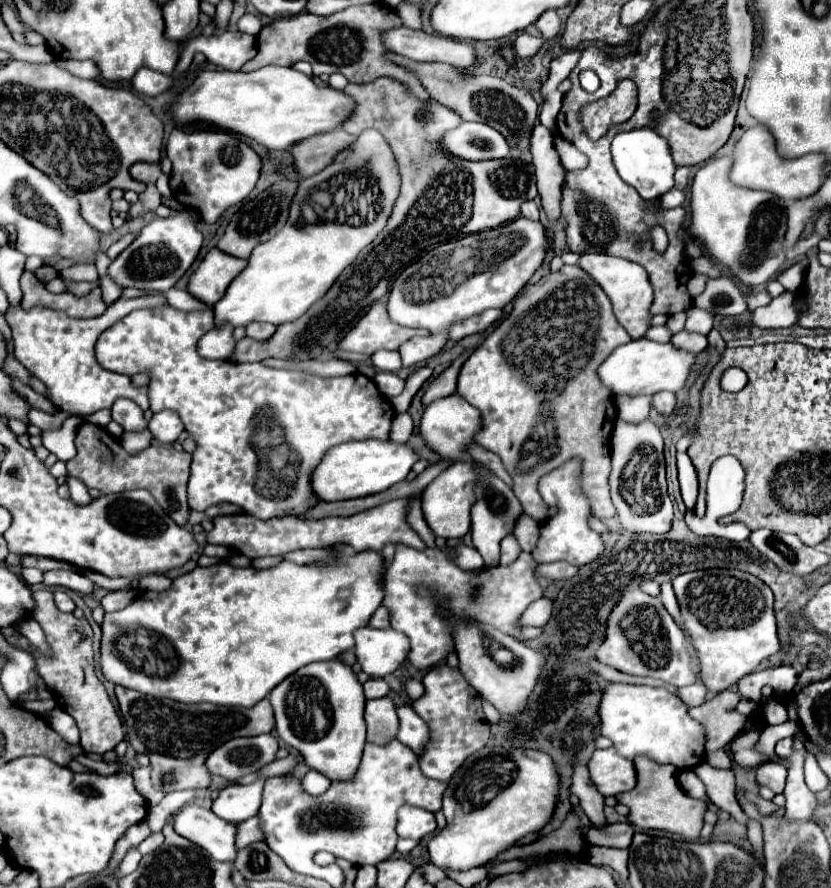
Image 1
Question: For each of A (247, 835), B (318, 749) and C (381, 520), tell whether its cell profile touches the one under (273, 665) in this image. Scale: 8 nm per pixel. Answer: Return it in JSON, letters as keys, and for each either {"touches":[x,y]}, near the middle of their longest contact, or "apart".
{"A":"apart","B":{"touches":[300,668]},"C":{"touches":[368,549]}}

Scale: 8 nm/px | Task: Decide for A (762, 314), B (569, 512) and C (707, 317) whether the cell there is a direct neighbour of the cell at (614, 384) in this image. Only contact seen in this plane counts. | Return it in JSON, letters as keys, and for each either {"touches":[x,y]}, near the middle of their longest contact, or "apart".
{"A":"apart","B":"apart","C":"apart"}

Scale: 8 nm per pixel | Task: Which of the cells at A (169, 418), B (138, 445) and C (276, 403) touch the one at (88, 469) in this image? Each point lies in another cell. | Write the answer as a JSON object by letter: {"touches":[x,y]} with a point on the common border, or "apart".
{"A":{"touches":[163,443]},"B":{"touches":[133,453]},"C":{"touches":[188,482]}}

